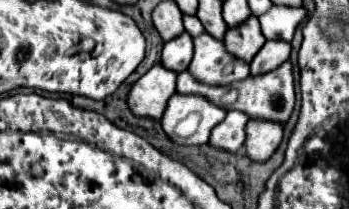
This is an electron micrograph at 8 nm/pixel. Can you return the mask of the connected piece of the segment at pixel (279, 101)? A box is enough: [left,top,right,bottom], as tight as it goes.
[229,61,295,123]

